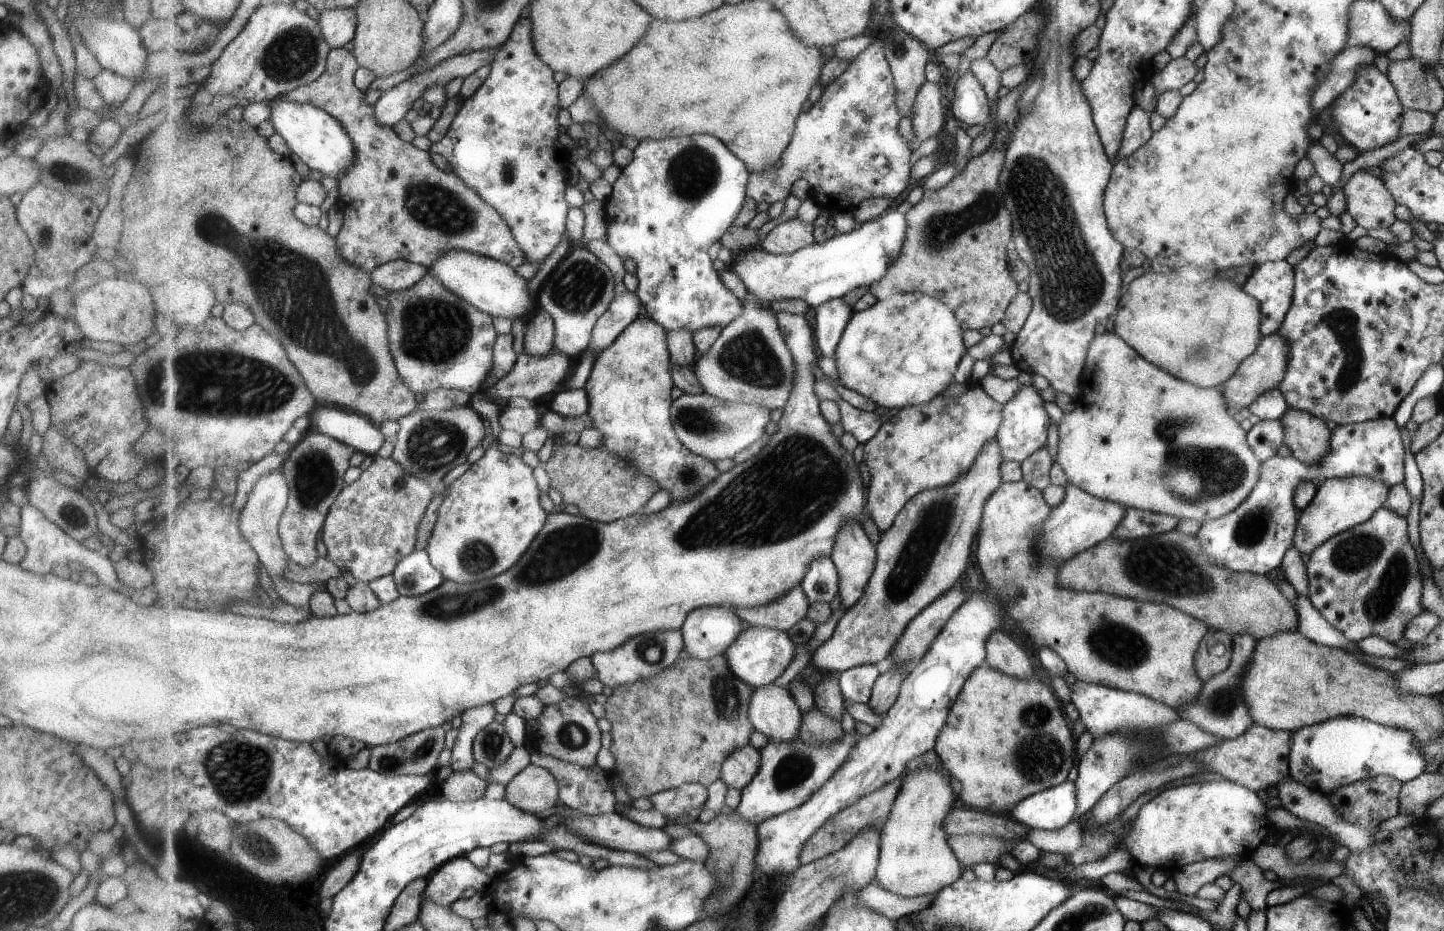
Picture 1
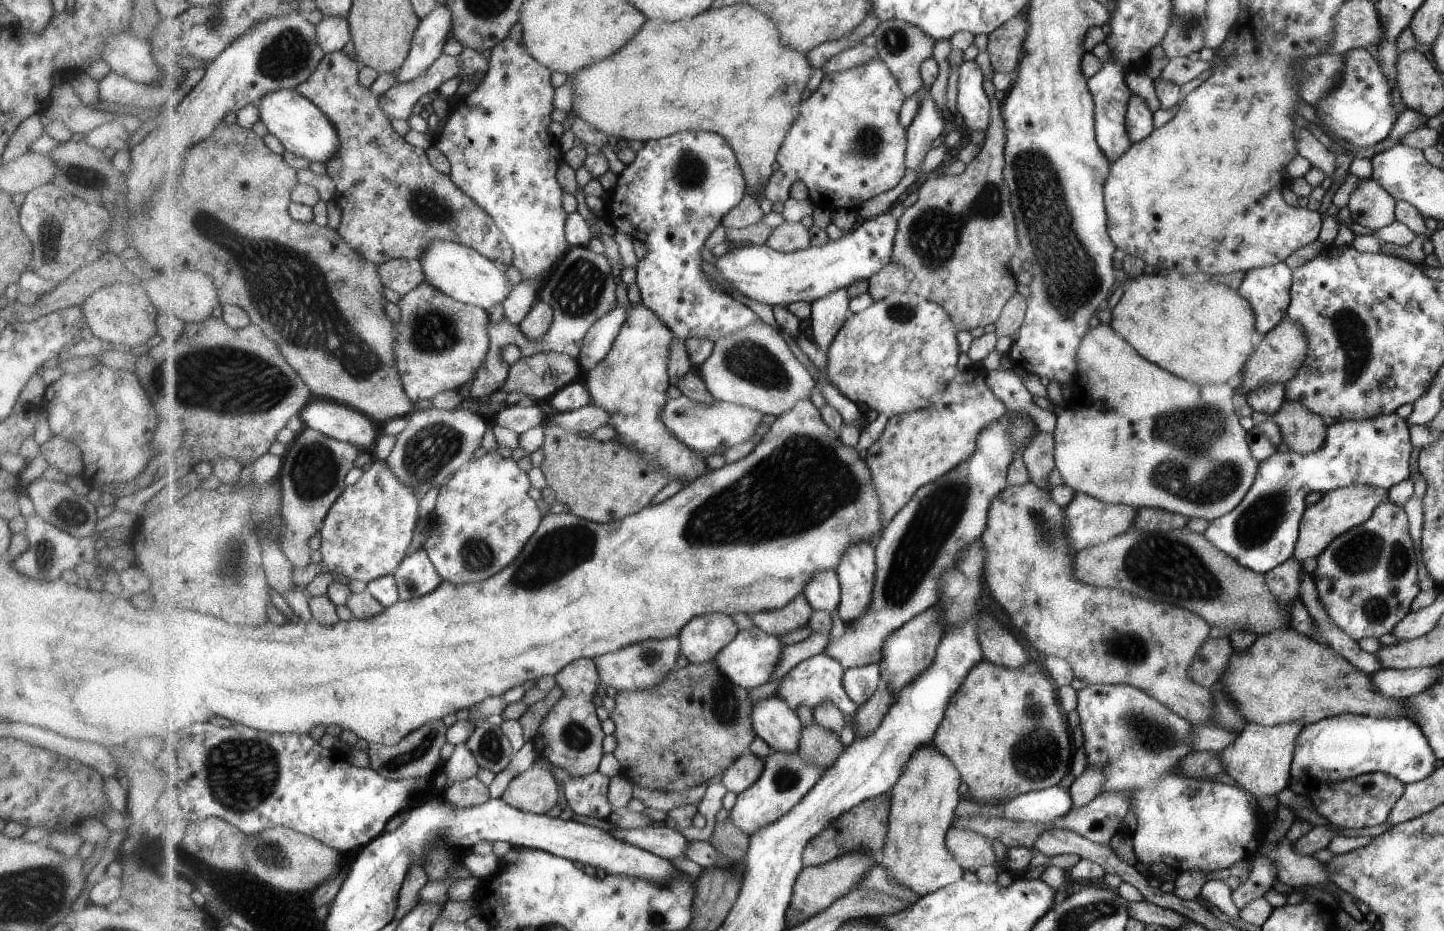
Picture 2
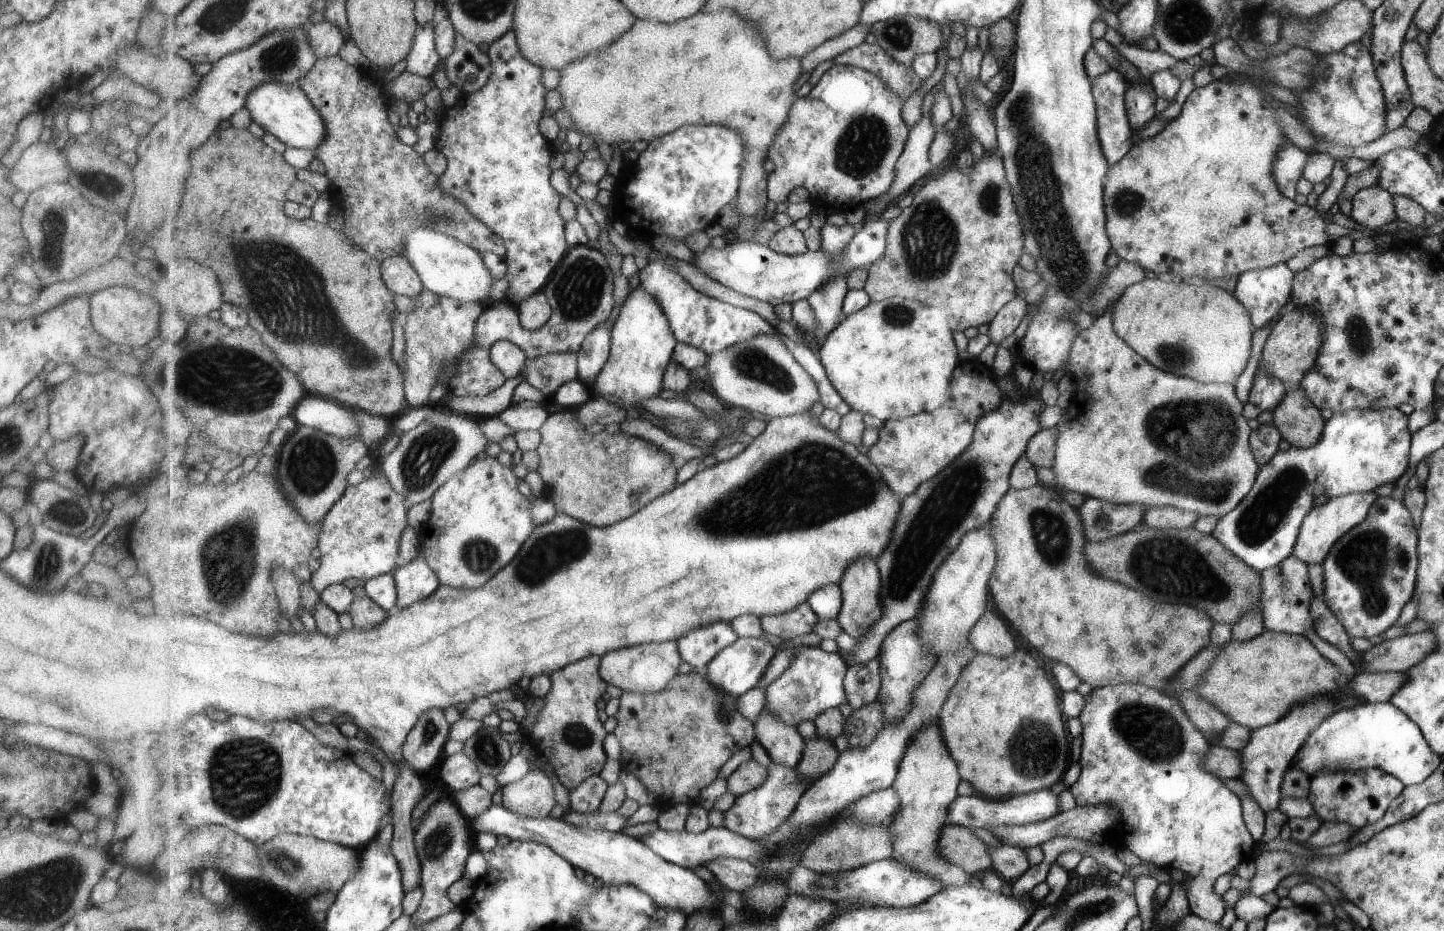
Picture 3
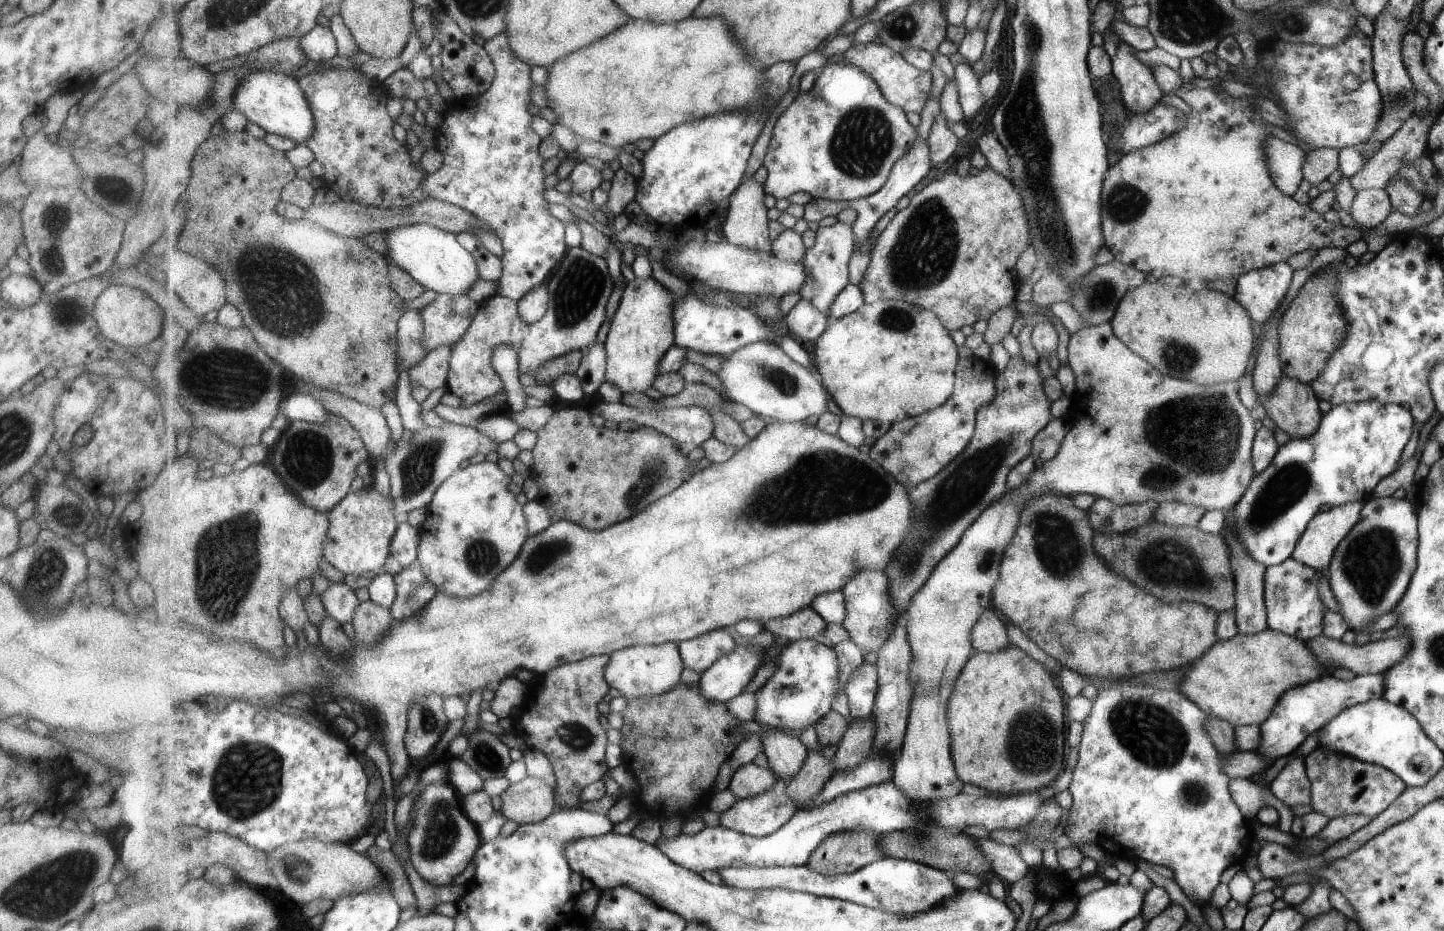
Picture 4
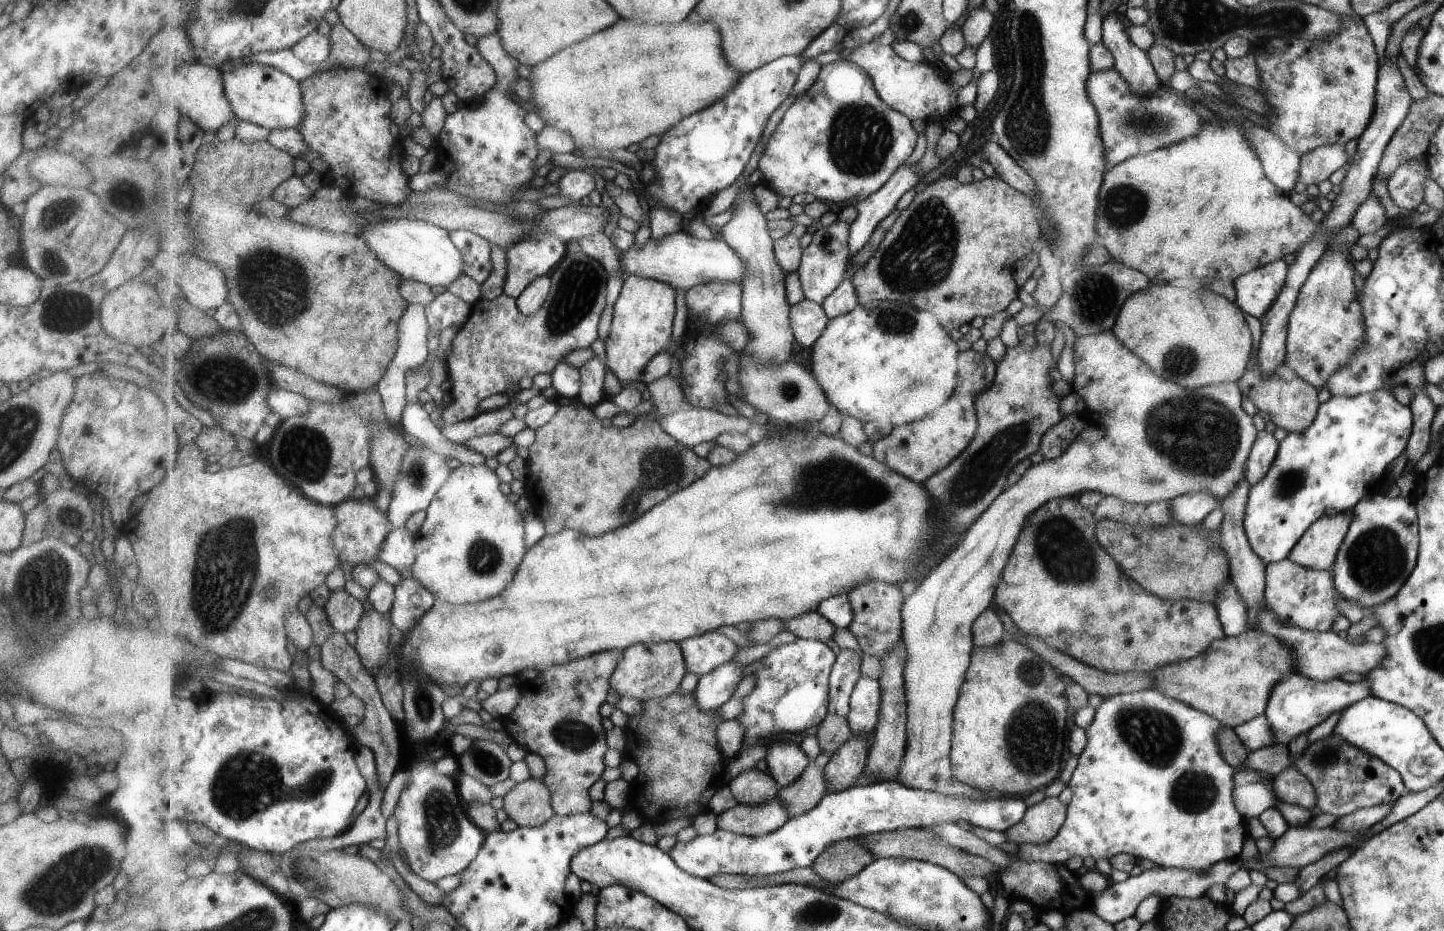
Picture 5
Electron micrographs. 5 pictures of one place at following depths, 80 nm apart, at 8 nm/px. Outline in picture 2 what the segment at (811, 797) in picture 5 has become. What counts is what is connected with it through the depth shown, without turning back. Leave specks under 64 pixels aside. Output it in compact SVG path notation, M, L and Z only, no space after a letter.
M815 722L804 728L800 753L807 761L828 769L845 749L839 734L824 729L821 724Z

